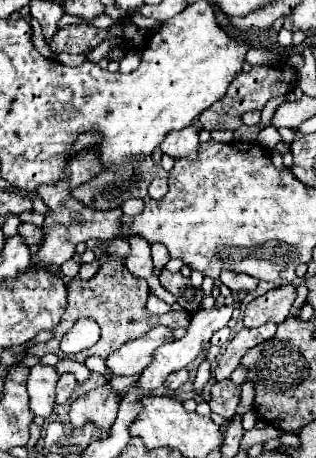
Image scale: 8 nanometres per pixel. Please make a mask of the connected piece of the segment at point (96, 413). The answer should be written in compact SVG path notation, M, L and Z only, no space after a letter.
M108 384L90 390L76 398L70 406L70 422L72 426L84 426L84 422L96 422L96 426L110 428L116 420L120 406L120 394L112 390Z

